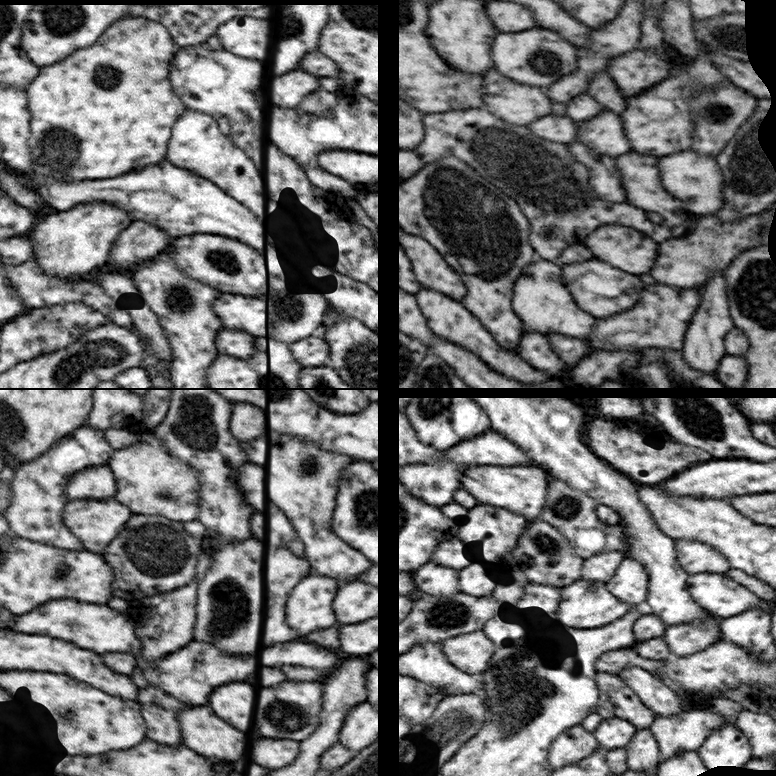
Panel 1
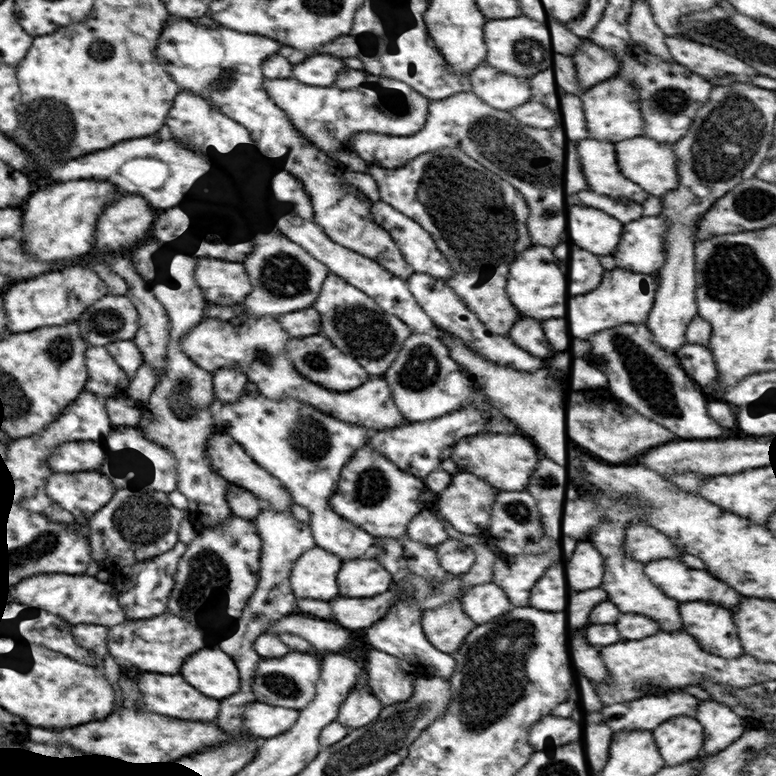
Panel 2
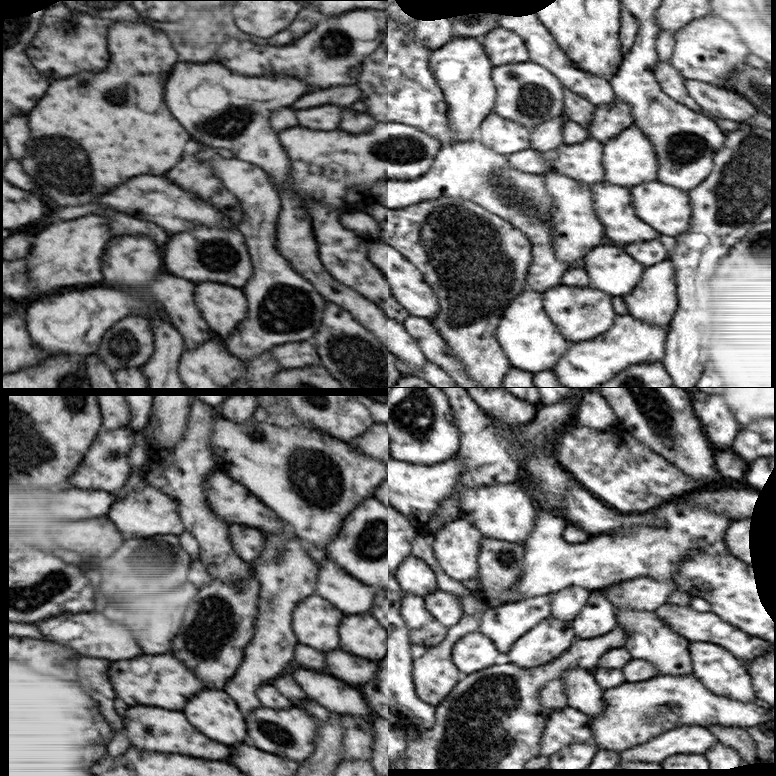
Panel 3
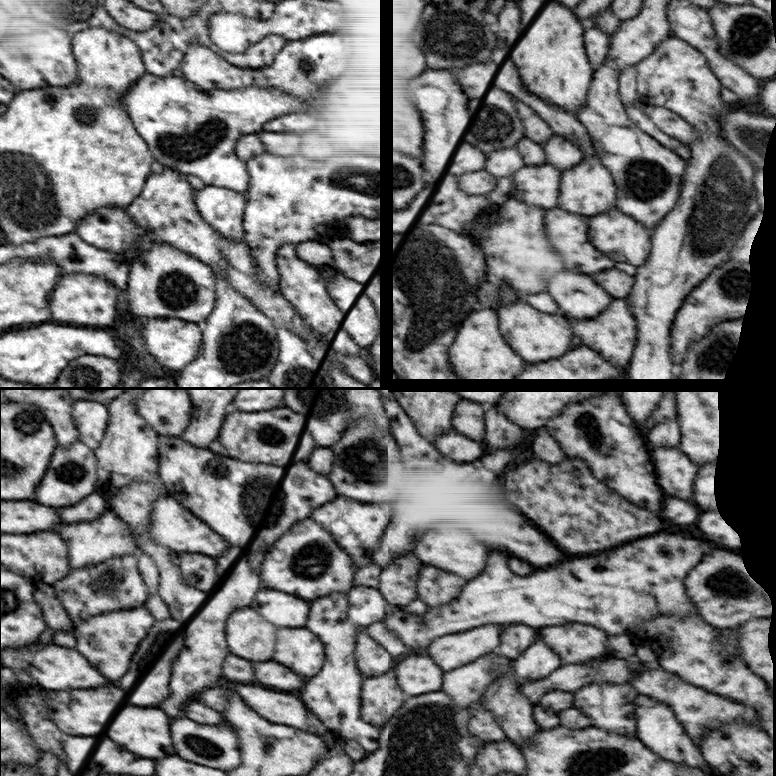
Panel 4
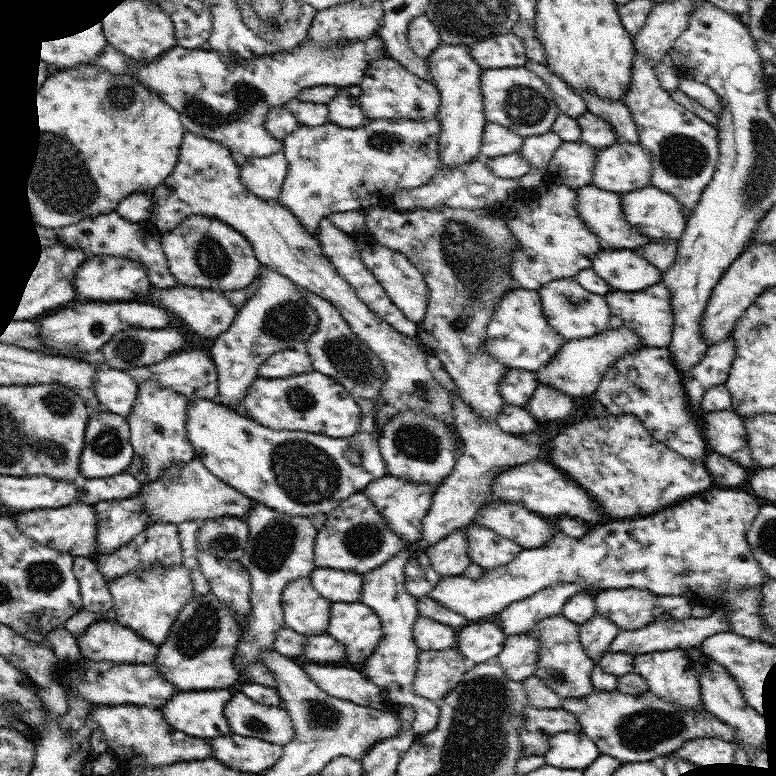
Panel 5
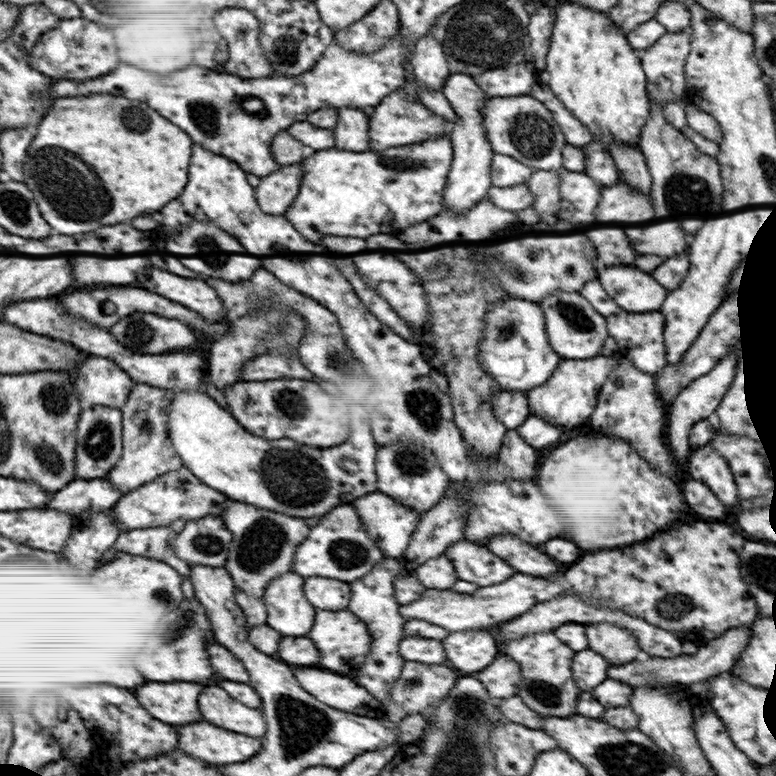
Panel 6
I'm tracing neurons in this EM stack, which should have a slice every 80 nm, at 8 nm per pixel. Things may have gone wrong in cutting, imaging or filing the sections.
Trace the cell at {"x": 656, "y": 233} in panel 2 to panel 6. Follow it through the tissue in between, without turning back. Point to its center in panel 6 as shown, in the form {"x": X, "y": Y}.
{"x": 640, "y": 339}

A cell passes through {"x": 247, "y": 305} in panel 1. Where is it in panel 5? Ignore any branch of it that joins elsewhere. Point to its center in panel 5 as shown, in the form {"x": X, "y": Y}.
{"x": 209, "y": 312}

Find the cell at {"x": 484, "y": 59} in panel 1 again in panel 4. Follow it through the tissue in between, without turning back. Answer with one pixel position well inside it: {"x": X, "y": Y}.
{"x": 435, "y": 94}

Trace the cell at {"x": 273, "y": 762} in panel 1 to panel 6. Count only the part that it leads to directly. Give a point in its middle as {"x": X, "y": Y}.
{"x": 204, "y": 742}

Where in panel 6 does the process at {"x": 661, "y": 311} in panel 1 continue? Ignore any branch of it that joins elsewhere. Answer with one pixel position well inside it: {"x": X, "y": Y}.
{"x": 570, "y": 396}

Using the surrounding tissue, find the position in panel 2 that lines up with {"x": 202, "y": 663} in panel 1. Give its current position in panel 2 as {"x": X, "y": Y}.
{"x": 178, "y": 630}

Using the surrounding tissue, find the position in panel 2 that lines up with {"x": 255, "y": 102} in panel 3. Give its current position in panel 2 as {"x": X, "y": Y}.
{"x": 246, "y": 55}

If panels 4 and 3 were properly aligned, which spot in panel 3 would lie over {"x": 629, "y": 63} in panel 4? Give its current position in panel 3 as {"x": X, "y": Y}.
{"x": 663, "y": 37}

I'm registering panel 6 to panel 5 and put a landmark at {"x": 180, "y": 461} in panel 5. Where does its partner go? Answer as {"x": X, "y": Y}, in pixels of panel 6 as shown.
{"x": 169, "y": 466}

